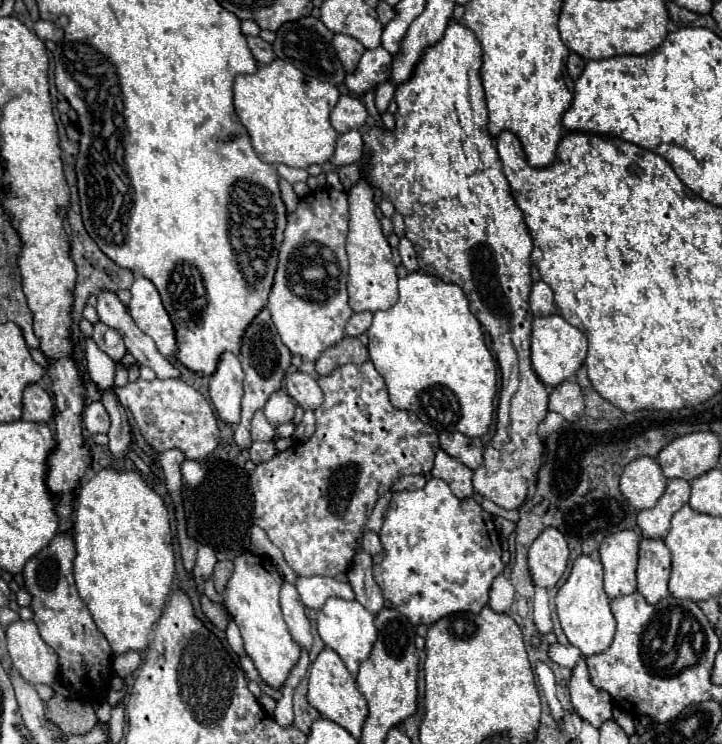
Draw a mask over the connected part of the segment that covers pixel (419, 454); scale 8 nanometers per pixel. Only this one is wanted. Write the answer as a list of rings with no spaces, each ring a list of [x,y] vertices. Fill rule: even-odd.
[[[370,361],[362,363],[362,365],[344,365],[338,367],[334,373],[318,377],[318,385],[324,393],[324,403],[314,411],[316,415],[316,431],[314,435],[306,441],[306,443],[298,443],[288,447],[286,451],[278,453],[276,457],[272,457],[266,463],[256,465],[254,473],[250,475],[250,483],[252,483],[252,493],[254,493],[254,523],[258,527],[262,527],[268,535],[268,539],[284,553],[286,563],[296,571],[296,575],[328,575],[328,577],[340,577],[348,571],[352,557],[354,557],[354,549],[356,549],[356,539],[360,537],[360,531],[364,527],[364,523],[368,521],[368,515],[372,513],[376,501],[390,491],[390,487],[394,485],[394,481],[398,481],[404,475],[428,475],[432,471],[434,465],[434,453],[438,451],[438,435],[432,429],[432,425],[422,423],[414,413],[404,411],[404,409],[396,409],[390,399],[388,399],[388,389],[384,385],[384,379],[378,375],[378,371],[374,369],[374,365]]]

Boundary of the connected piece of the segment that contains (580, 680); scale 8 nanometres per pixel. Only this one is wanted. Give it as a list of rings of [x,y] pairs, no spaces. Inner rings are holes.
[[[584,657],[572,669],[572,679],[568,683],[568,689],[572,705],[582,719],[590,721],[594,727],[600,727],[606,719],[612,719],[612,697],[604,689],[592,685]]]

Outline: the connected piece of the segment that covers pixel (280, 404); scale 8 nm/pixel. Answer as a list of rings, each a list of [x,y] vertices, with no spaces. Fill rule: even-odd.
[[[284,389],[274,391],[268,399],[268,403],[264,405],[264,415],[272,425],[280,425],[280,423],[290,423],[294,417],[294,403],[290,401],[288,393]]]

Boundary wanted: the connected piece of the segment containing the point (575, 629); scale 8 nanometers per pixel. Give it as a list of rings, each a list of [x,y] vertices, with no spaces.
[[[580,555],[574,561],[566,583],[560,587],[556,595],[556,613],[570,645],[578,647],[584,657],[590,657],[608,649],[616,631],[616,619],[610,611],[610,599],[604,593],[602,563],[598,559],[590,555]]]

